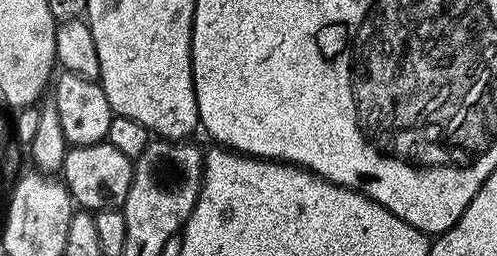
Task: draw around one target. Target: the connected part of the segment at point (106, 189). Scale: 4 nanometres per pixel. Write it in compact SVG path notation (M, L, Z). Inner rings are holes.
M106 140L93 146L73 146L64 157L59 173L64 187L79 209L89 212L97 210L119 210L126 196L130 196L133 159L127 158L114 144ZM64 174L64 175L63 175Z

